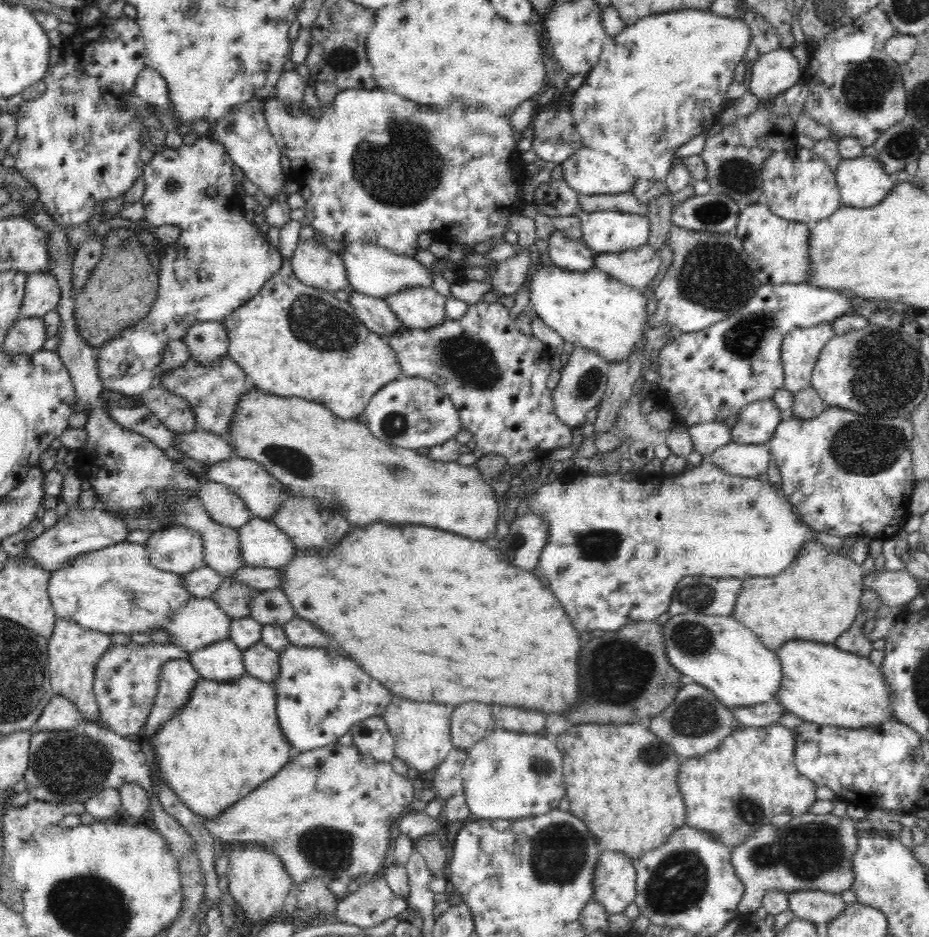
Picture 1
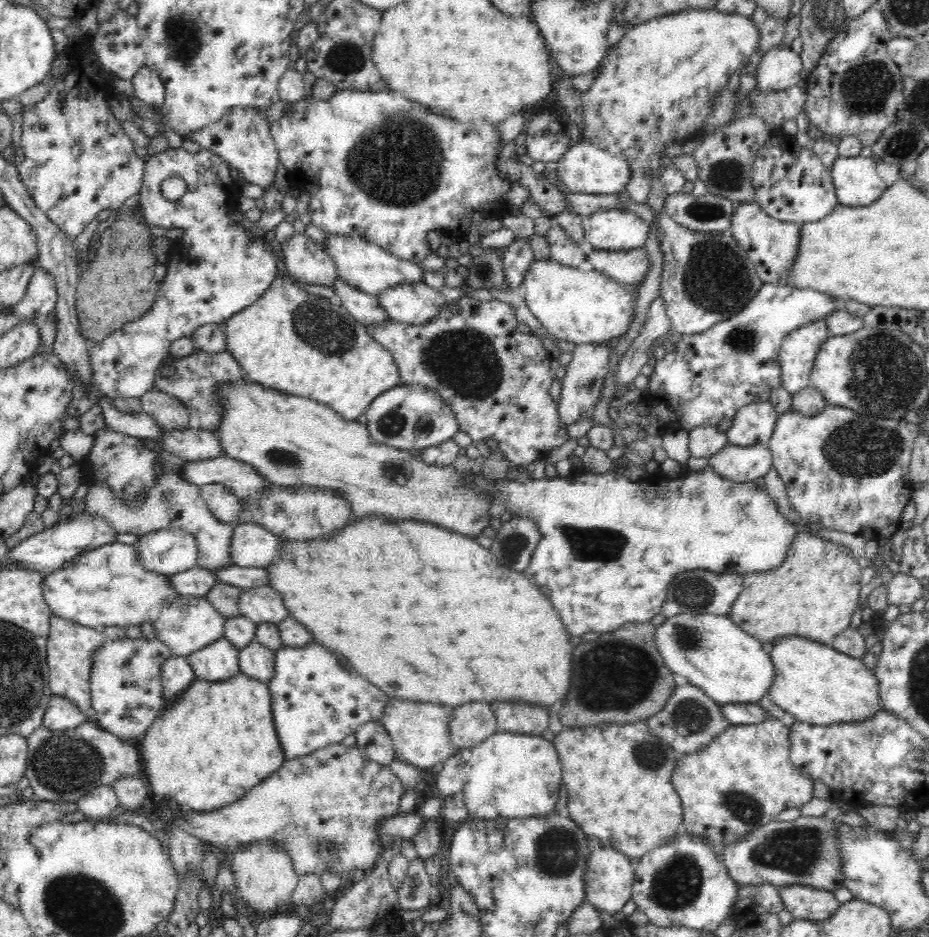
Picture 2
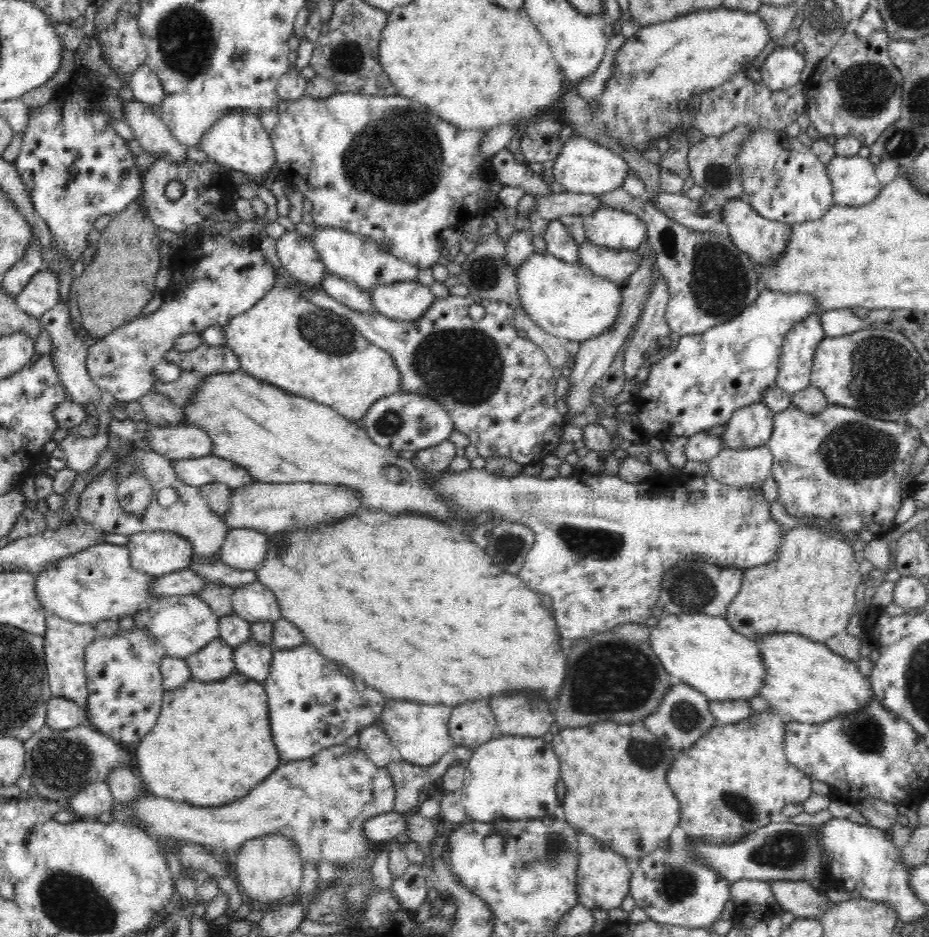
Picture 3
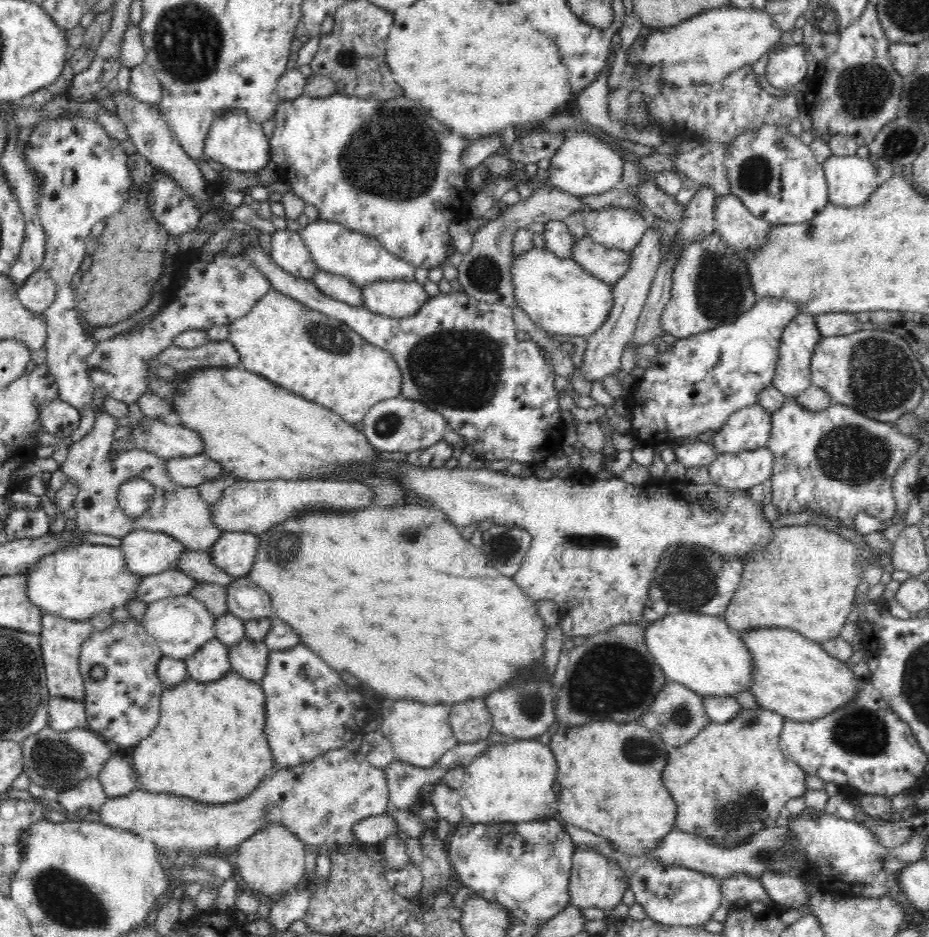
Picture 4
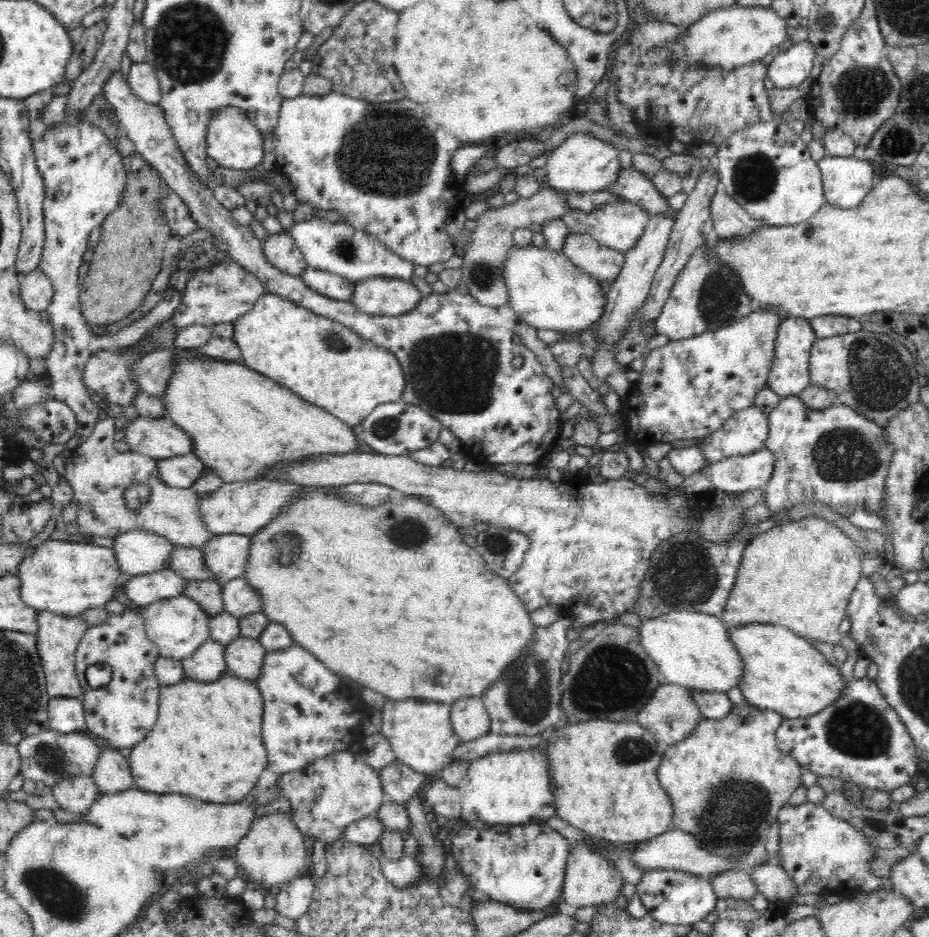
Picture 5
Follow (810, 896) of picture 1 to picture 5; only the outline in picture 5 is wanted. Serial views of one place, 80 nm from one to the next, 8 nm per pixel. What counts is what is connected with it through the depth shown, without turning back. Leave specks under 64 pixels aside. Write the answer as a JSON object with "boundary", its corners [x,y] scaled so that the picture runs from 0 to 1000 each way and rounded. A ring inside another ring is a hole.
{"boundary":[[[820,921],[809,925],[805,932],[813,941],[815,952],[820,952],[827,962],[844,962],[858,955],[856,941],[839,922]]]}

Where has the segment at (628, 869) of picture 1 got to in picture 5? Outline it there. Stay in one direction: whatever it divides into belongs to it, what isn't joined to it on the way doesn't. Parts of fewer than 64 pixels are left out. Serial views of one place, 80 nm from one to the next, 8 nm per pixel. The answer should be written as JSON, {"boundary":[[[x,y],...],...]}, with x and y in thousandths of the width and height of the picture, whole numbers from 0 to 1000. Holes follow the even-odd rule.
{"boundary":[[[622,899],[611,912],[602,958],[605,958],[604,963],[611,967],[618,967],[618,969],[651,966],[663,963],[672,942],[673,939],[659,919],[654,919],[639,909],[629,899]]]}

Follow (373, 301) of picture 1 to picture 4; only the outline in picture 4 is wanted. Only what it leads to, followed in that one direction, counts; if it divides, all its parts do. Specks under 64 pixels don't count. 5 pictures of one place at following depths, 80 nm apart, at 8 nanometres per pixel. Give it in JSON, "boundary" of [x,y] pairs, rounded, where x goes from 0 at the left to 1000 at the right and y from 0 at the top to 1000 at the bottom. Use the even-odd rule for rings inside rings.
{"boundary":[[[344,289],[336,295],[334,301],[354,317],[379,327],[391,328],[389,307],[379,302],[374,296]]]}

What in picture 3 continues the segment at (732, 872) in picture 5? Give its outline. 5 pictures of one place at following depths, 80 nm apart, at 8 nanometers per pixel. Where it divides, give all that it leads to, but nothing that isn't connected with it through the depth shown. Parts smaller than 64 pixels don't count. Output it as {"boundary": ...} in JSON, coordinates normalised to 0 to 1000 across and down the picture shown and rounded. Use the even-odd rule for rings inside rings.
{"boundary":[[[797,938],[785,943],[785,961],[792,965],[819,965],[823,971],[841,971],[825,940],[814,938]]]}

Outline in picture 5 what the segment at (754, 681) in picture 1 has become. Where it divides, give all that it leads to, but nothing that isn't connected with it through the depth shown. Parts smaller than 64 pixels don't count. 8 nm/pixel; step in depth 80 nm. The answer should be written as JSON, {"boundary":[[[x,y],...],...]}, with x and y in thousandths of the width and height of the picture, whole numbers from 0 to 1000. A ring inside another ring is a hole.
{"boundary":[[[723,652],[706,660],[690,662],[688,686],[723,730],[753,739],[785,739],[798,728],[800,709],[785,680],[786,669],[775,657]]]}

